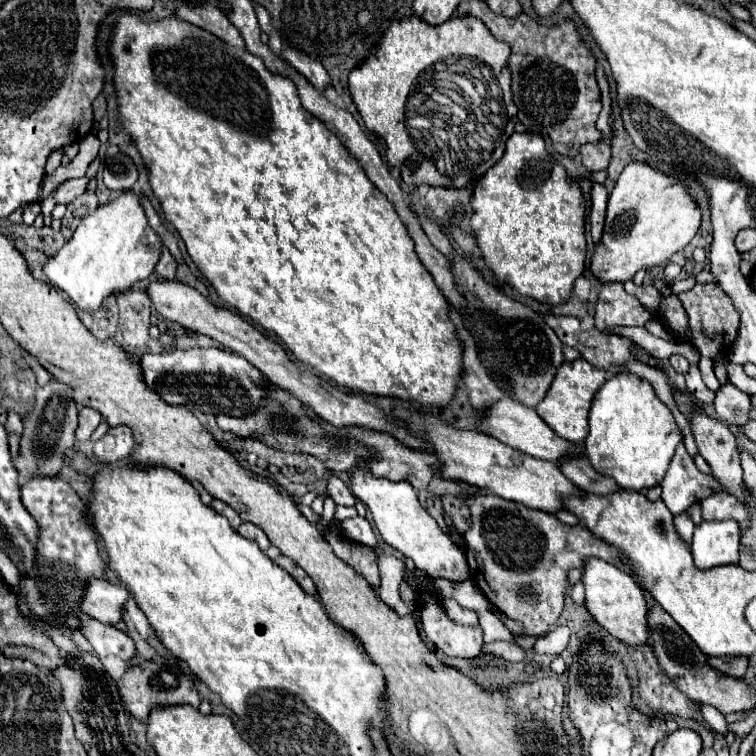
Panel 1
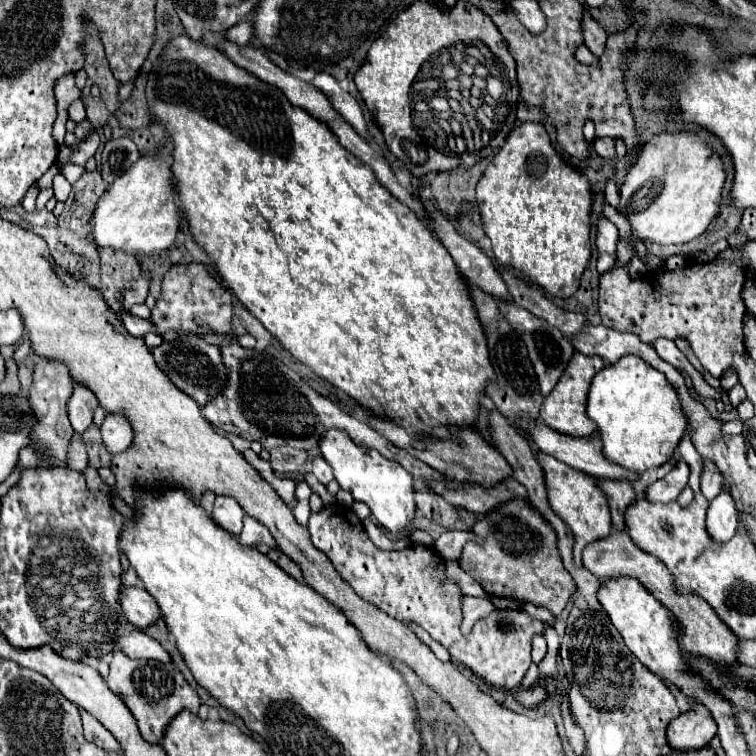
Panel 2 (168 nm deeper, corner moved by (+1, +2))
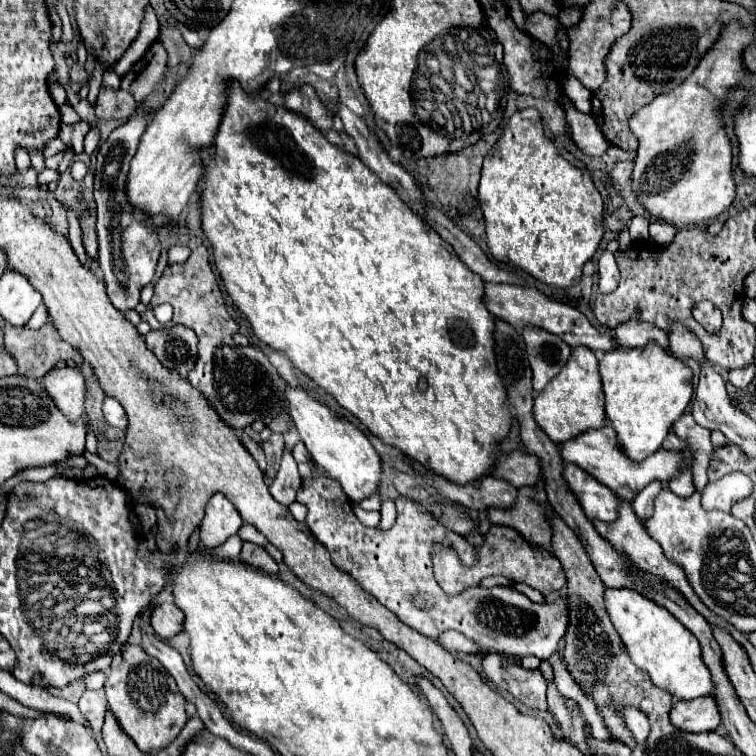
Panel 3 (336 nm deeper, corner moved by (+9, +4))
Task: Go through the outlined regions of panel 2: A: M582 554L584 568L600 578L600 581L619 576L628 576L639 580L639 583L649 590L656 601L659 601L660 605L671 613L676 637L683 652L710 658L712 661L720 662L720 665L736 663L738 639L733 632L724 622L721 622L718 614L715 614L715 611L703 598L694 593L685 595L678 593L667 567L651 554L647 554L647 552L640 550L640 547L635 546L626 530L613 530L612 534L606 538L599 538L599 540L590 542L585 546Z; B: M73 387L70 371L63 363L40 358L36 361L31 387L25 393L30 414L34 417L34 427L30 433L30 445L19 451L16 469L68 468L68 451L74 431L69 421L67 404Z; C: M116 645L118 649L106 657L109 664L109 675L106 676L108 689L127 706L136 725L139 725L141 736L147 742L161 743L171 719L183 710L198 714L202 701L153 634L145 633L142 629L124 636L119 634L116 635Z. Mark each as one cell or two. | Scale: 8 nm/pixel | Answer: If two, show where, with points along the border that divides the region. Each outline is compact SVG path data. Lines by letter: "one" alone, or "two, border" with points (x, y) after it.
A: one
B: one
C: two, border (118, 649), (132, 658), (155, 658), (158, 661), (170, 661)

